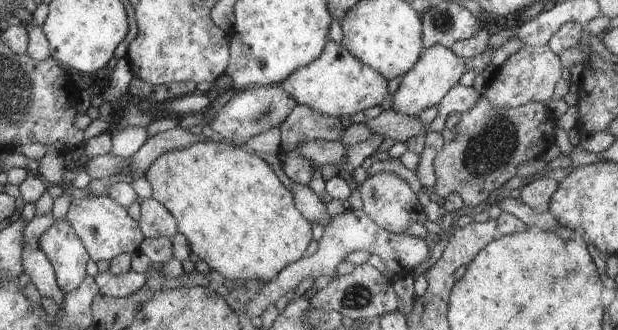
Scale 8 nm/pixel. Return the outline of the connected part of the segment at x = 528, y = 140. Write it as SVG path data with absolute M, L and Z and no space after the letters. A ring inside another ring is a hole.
M480 97L469 112L461 114L455 138L444 142L443 150L437 154L434 160L436 182L431 192L441 198L455 192L466 206L475 208L487 200L493 190L517 176L520 164L531 158L542 158L551 144L555 144L555 119L553 111L543 103L495 108L487 97Z

